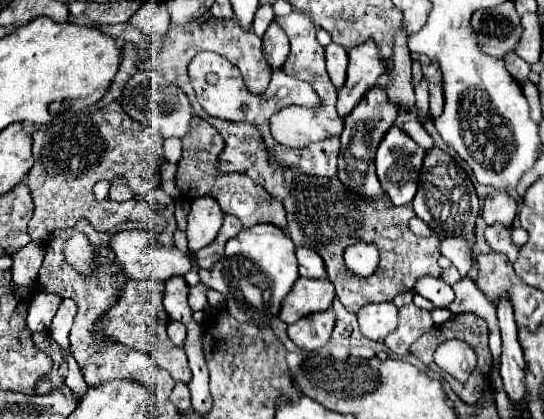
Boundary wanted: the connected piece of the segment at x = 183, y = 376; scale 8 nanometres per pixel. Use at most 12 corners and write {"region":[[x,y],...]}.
{"region":[[134,281],[100,319],[104,335],[146,351],[188,385],[186,353],[166,335],[164,281]]}

